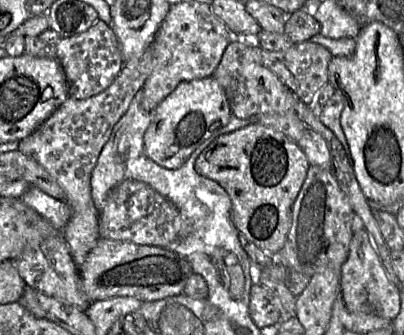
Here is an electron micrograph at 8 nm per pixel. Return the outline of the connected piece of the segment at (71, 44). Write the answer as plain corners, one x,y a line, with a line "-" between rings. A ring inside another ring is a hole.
99,19
82,33
62,37
55,48
55,58
64,72
70,98
85,99
99,94
113,82
124,64
111,24

